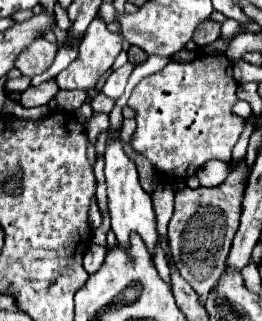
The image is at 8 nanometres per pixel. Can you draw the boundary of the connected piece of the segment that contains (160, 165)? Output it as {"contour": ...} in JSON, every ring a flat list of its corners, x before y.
{"contour":[[203,56,197,58,193,62,185,62,185,64,177,64,171,62,167,64,163,70,145,76,133,90,127,106,131,106,137,112,137,130,133,134,131,146,145,154,151,164,157,168,157,172,161,174,171,174,171,178,175,182,185,180,189,176,193,176,207,160,231,160,231,150,237,144,245,120,235,116,231,112,231,106,237,102,237,82,233,80,233,70,231,70,231,62,225,56]]}

